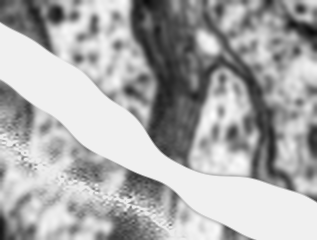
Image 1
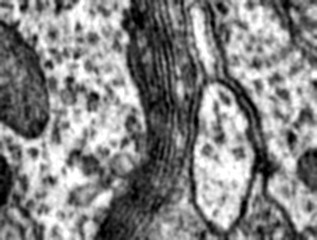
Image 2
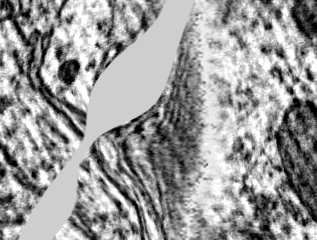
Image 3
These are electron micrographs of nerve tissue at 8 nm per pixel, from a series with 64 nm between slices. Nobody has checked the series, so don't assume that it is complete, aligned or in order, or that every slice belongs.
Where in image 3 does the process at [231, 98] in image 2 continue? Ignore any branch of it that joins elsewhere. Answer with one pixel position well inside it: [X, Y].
[70, 64]

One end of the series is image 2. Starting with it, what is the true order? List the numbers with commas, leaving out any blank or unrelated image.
2, 1, 3

